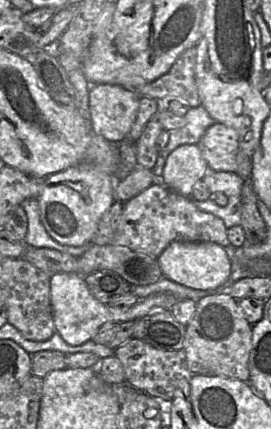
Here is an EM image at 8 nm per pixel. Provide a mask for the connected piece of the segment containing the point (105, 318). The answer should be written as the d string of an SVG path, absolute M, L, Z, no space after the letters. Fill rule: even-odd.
M56 273L50 278L50 294L56 331L69 345L80 346L93 340L99 328L106 322L128 322L149 314L151 309L168 309L178 301L171 294L155 294L139 301L129 309L112 309L98 301L90 293L83 276L76 273Z

